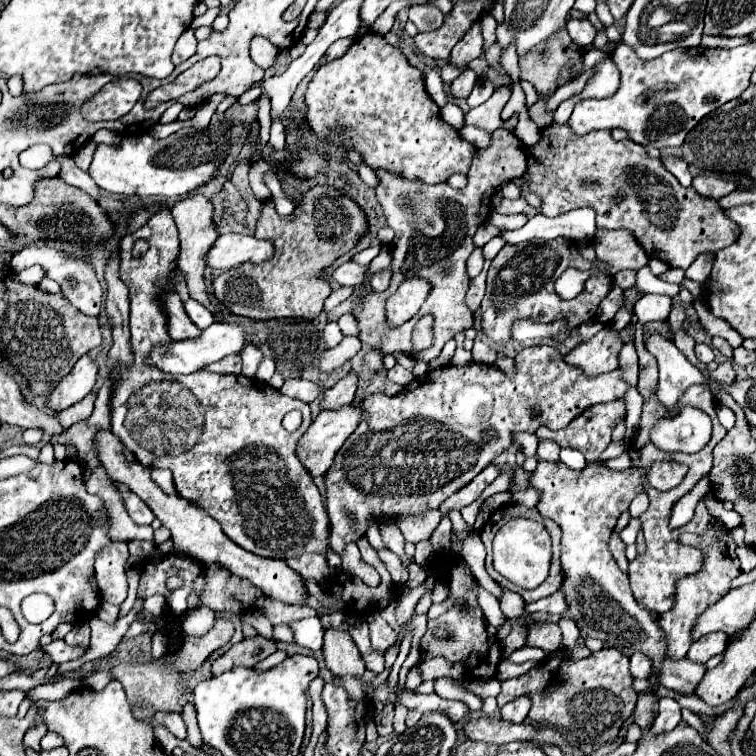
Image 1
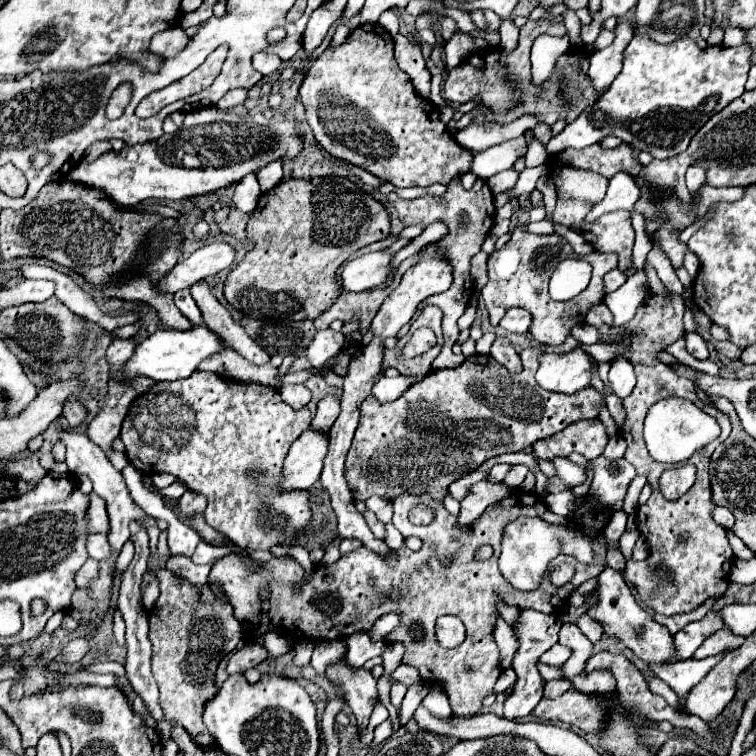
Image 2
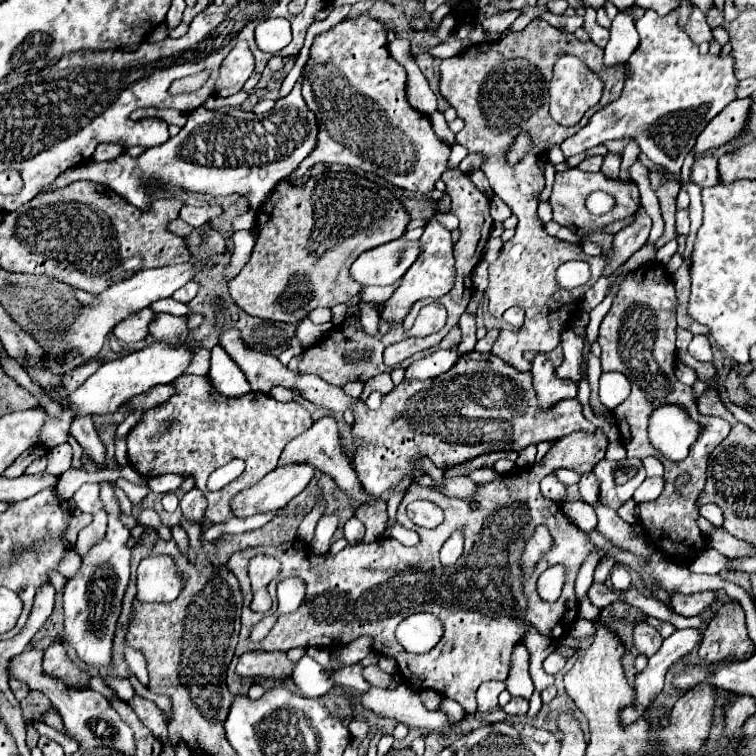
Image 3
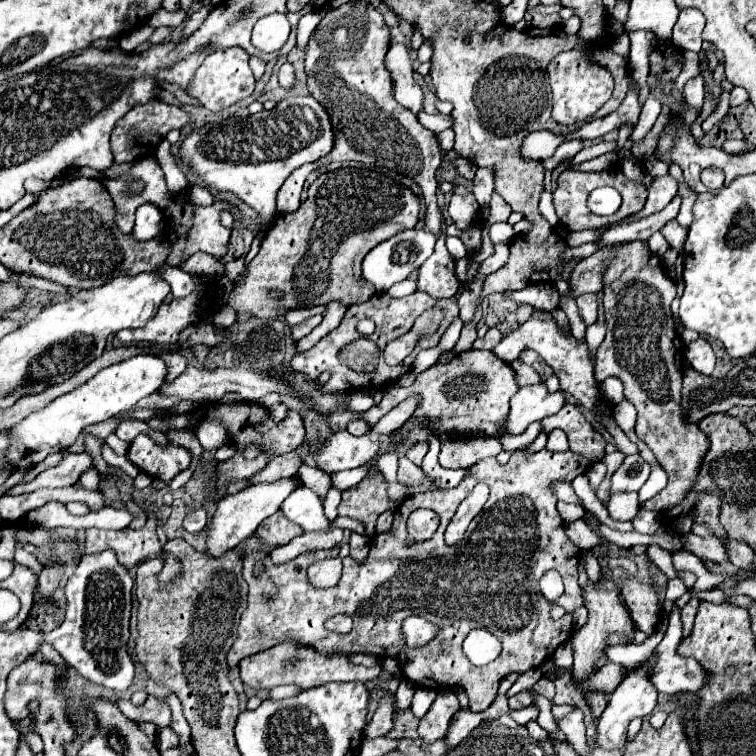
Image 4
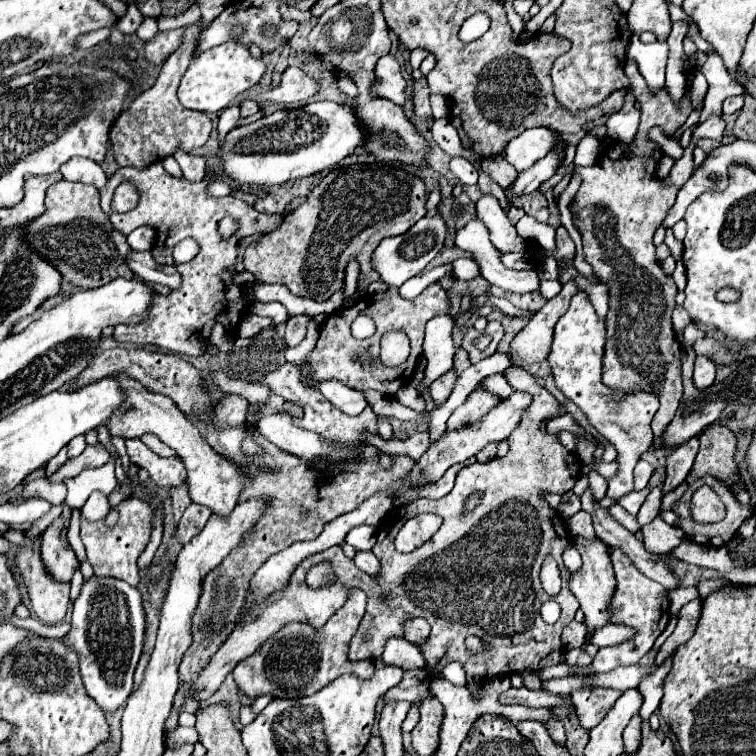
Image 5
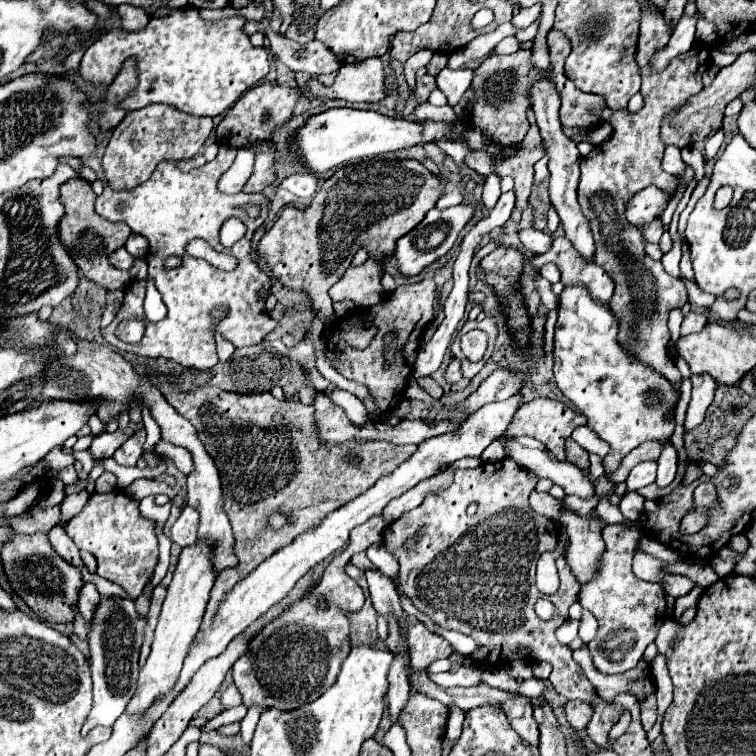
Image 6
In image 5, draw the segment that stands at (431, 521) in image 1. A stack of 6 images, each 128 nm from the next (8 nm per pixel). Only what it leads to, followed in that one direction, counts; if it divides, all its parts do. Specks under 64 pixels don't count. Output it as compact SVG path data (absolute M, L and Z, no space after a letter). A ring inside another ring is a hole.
M518 365L509 366L504 375L512 387L526 390L534 398L528 412L524 414L524 420L508 438L508 454L504 458L494 458L484 464L476 462L462 468L456 476L454 488L444 498L418 498L406 506L394 508L394 512L390 512L378 526L378 540L372 548L374 556L380 560L380 574L370 576L360 572L356 566L348 566L348 558L340 546L332 546L298 564L284 588L272 592L266 600L256 602L256 606L246 612L248 616L238 622L236 630L224 642L220 652L212 656L212 664L208 664L204 676L196 680L196 688L178 688L166 730L176 728L180 704L188 696L196 696L196 700L210 698L240 660L244 660L248 654L254 654L286 624L302 622L310 624L316 632L322 630L326 620L344 606L352 588L364 590L368 604L358 632L348 644L348 660L378 660L388 638L402 638L404 622L422 616L432 628L428 640L418 646L426 660L426 674L434 678L442 674L446 664L460 662L466 670L467 686L474 698L480 698L484 684L496 676L508 676L522 670L542 670L564 662L560 634L574 620L574 614L580 608L576 596L568 588L570 572L562 564L562 554L568 546L572 546L572 536L568 534L562 516L550 508L544 494L564 494L574 488L574 482L582 474L582 462L576 454L568 452L554 434L540 430L540 422L546 416L560 414L560 402L542 384L538 384L533 375ZM476 490L484 492L482 502L470 514L458 516L458 506L462 506L462 502ZM420 512L442 516L444 522L440 530L414 552L396 552L394 538L398 530L408 518ZM504 536L508 536L508 546L478 546L502 544ZM546 556L552 556L562 572L562 590L558 596L554 596L554 600L562 606L562 616L556 624L546 624L540 616L540 606L552 598L542 592L538 580ZM322 560L330 560L334 564L338 580L328 588L310 590L304 582L304 574L312 564ZM468 634L480 636L492 644L492 650L488 654L470 654L464 648ZM474 678L478 678L478 682L474 682Z

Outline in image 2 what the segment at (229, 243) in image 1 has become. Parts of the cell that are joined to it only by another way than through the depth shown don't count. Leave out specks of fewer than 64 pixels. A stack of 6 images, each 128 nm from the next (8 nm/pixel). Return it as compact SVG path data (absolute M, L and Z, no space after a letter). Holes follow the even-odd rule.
M224 240L210 242L190 254L186 260L176 264L168 276L160 282L160 290L164 292L178 292L182 288L188 288L190 284L204 280L208 276L214 276L226 268L232 266L236 258L236 248Z

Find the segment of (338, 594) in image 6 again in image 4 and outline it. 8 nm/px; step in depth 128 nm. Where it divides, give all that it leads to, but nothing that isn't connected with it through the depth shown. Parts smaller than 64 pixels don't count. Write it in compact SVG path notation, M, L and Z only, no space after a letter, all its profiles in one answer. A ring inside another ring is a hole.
M346 614L334 616L332 620L328 620L328 630L334 630L334 632L340 632L340 634L346 634L346 632L352 630L352 618L346 616ZM296 642L276 644L270 650L258 652L254 656L246 656L246 658L240 660L238 668L240 668L242 682L256 688L256 690L258 688L274 688L274 686L280 686L280 684L296 684L300 688L310 688L310 686L322 686L322 684L332 682L332 680L366 682L366 680L376 678L382 672L382 668L356 666L356 664L348 662L348 658L344 658L344 656L324 656L310 646L302 646L302 644L296 644Z

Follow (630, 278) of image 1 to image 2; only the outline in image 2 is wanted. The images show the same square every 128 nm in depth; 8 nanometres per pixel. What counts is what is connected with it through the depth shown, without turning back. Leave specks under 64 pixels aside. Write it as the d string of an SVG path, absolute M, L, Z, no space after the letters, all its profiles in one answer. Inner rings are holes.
M616 268L616 270L608 272L608 276L604 276L604 290L606 290L606 294L614 292L616 288L620 288L624 282L626 282L626 274L622 270Z

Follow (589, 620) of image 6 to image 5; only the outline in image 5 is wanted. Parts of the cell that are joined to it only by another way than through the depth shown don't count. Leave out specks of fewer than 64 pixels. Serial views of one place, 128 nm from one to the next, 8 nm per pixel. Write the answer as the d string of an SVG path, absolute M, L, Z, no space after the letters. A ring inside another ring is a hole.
M606 624L604 628L600 628L600 632L592 634L592 644L596 646L618 646L624 642L634 640L636 630L624 624Z

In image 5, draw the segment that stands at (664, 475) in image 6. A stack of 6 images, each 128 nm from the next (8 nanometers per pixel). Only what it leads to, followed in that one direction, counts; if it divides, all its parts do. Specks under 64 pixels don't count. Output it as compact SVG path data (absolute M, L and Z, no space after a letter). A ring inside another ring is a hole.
M656 486L656 488L648 494L646 502L642 504L642 508L640 508L638 516L636 516L640 526L650 524L650 522L658 516L658 512L660 512L660 500L662 500L662 492L660 492L660 486Z

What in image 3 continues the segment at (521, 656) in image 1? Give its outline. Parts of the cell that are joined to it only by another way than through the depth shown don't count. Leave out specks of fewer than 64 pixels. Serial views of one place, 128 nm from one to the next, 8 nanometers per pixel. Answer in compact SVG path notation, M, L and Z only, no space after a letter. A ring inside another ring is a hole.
M577 619L569 630L569 634L576 638L576 640L582 640L582 638L590 636L592 632L594 632L594 624L584 619ZM552 652L552 654L544 660L544 668L548 670L548 674L556 674L558 670L564 668L564 664L566 664L566 660L564 660L564 656L560 656L560 652L558 652L558 654Z

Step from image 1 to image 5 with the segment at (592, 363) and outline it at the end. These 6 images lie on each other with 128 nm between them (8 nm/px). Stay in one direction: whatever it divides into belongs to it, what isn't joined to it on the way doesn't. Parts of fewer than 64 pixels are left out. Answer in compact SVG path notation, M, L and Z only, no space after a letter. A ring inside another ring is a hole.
M514 392L510 398L506 398L504 402L500 402L498 406L494 406L488 416L478 424L478 426L462 426L460 430L454 430L454 432L446 432L436 444L430 444L428 452L416 462L412 474L408 476L410 484L416 486L418 482L422 482L424 478L430 478L430 480L440 480L442 474L456 462L464 462L468 460L470 456L476 456L478 450L482 450L488 442L492 440L506 440L520 424L522 416L526 414L528 406L532 404L532 396L528 392Z

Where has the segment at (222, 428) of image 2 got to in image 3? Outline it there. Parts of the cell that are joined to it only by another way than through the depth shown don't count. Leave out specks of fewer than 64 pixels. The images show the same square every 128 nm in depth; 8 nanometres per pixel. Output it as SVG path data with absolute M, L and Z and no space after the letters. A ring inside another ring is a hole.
M182 374L172 382L176 394L164 404L144 410L142 420L128 432L128 460L142 476L162 476L168 472L184 474L196 480L196 488L208 498L206 520L210 524L228 522L234 512L230 508L236 492L250 488L262 480L262 474L278 466L284 446L312 426L312 418L298 402L278 402L262 392L248 392L238 398L222 396L208 376ZM234 458L246 462L246 470L218 492L208 492L208 476Z

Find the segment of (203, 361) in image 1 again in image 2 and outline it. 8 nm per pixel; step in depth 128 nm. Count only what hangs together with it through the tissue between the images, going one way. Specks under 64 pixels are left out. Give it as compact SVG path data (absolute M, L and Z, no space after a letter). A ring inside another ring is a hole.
M194 326L188 332L176 332L176 330L158 330L152 336L148 336L142 344L136 346L132 360L124 366L120 380L128 380L132 376L148 376L152 380L178 380L188 378L200 364L200 360L206 360L218 352L226 350L224 340L216 332L212 332L206 326Z

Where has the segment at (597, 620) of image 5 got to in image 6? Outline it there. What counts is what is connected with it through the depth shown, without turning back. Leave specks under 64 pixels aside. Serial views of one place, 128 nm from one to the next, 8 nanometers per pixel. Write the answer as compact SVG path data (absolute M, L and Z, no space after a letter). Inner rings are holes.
M562 510L558 522L562 534L570 536L566 562L578 584L588 584L600 572L600 558L606 548L602 540L604 522L590 516L580 518L568 510Z

